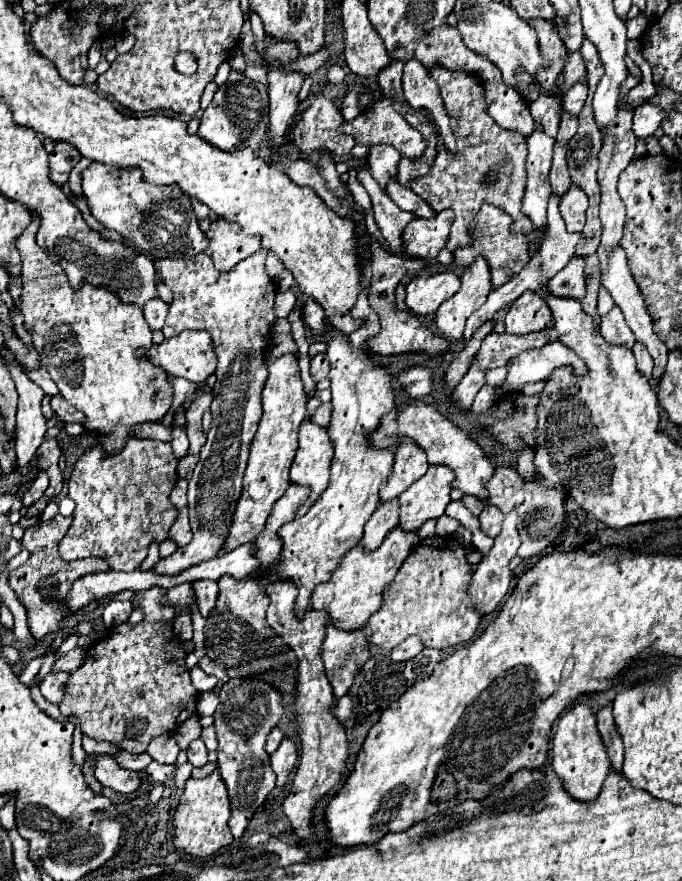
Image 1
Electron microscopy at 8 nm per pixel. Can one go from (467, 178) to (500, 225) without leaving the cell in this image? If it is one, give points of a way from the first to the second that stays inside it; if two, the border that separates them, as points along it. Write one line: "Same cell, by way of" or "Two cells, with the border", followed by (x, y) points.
Two cells, with the border (468, 227), (474, 216), (480, 211), (482, 204), (487, 202), (503, 208), (513, 218), (511, 229), (515, 233), (523, 232), (526, 237)

